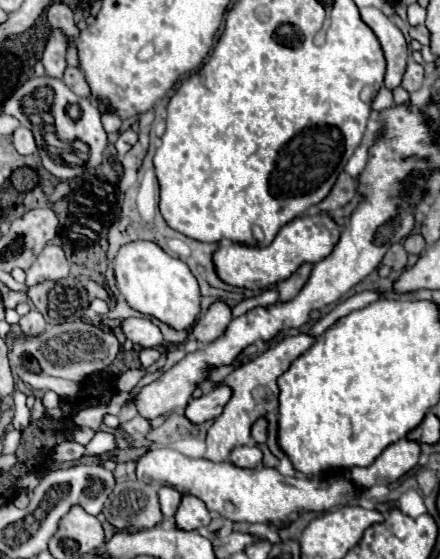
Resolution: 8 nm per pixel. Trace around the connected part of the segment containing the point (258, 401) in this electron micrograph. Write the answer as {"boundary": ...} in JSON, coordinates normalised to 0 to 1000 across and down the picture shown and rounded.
{"boundary":[[[673,597],[673,601],[650,601],[645,608],[636,608],[627,619],[609,623],[605,630],[595,630],[586,640],[555,648],[550,655],[541,655],[527,669],[518,669],[509,676],[505,687],[527,694],[527,712],[518,716],[518,723],[509,726],[509,737],[486,751],[486,758],[477,762],[473,776],[468,776],[468,823],[482,826],[509,826],[518,823],[523,809],[536,798],[555,798],[568,794],[568,766],[573,758],[591,748],[605,744],[609,737],[632,730],[632,673],[641,665],[655,662],[655,655],[664,651],[664,644],[673,644],[682,633],[691,633],[705,619],[714,615],[714,605],[705,597]]]}

